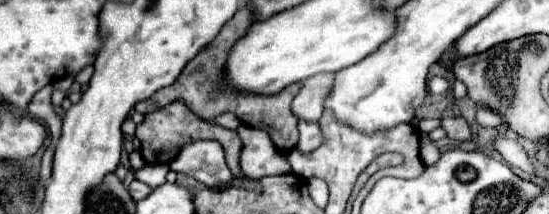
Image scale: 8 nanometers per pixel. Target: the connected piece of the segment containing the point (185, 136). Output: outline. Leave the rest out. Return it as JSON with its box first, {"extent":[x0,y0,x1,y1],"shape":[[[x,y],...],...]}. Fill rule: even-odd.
{"extent":[135,100,245,178],"shape":[[[175,100],[175,102],[171,102],[171,104],[163,106],[163,108],[147,114],[143,124],[137,126],[137,134],[135,136],[141,140],[141,154],[143,154],[147,164],[167,164],[167,162],[171,162],[187,142],[197,142],[199,138],[201,140],[215,140],[215,142],[219,142],[223,146],[225,158],[227,158],[227,164],[229,164],[231,172],[237,178],[245,178],[241,174],[241,170],[239,170],[241,140],[239,140],[237,132],[229,130],[229,128],[223,128],[219,124],[195,118],[195,114],[191,110],[187,110],[187,106],[183,102],[179,102],[179,100]]]}

